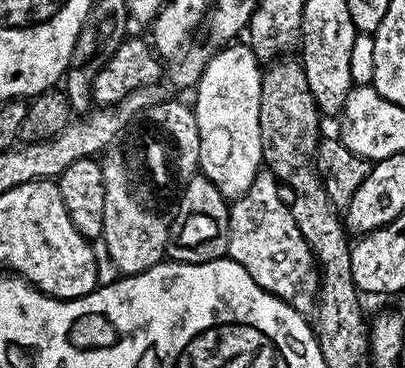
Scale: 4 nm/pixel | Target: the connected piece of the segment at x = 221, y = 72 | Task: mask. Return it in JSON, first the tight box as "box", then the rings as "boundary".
{"box":[193,44,263,200],"boundary":[[[227,44],[208,62],[194,91],[193,109],[200,129],[200,162],[202,177],[217,187],[223,197],[234,200],[255,183],[263,166],[259,101],[263,76],[261,63],[250,45]]]}

